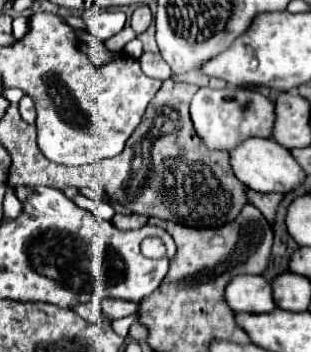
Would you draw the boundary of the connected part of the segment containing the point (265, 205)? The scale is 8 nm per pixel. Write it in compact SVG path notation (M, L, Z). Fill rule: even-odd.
M247 190L247 194L249 194L249 202L253 206L257 206L271 224L275 224L275 214L283 200L283 194L261 194L261 192L253 192L253 190Z

